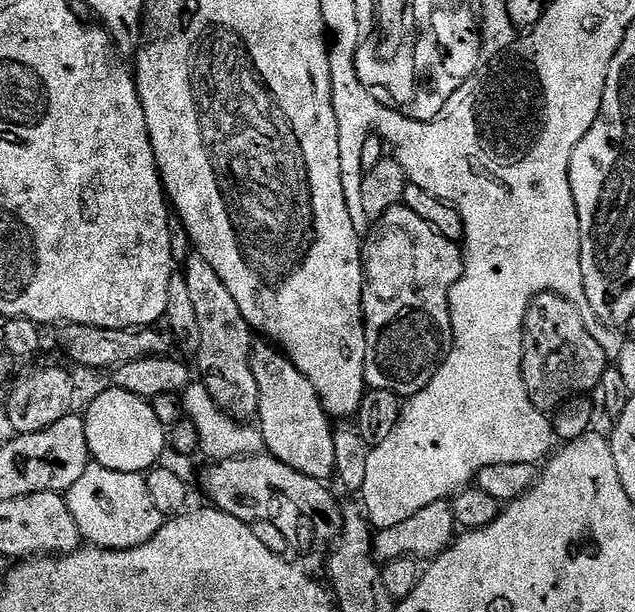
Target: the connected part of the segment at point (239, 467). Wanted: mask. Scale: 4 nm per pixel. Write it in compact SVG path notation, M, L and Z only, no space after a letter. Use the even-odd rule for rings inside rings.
M271 454L218 460L211 467L204 476L204 488L212 499L209 501L220 511L245 522L273 523L282 530L293 549L327 549L339 537L342 511L327 483L286 466Z

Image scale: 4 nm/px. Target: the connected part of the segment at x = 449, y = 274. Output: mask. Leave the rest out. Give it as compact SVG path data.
M401 202L395 204L386 214L382 214L380 219L371 225L372 233L366 236L366 243L362 248L364 257L364 329L366 330L366 374L364 383L369 389L392 391L399 398L407 398L418 394L431 382L434 374L442 366L442 362L447 358L452 347L452 315L450 314L450 290L458 282L458 278L464 269L464 253L461 245L454 240L448 240L426 218L418 218L414 210L410 210L408 205Z

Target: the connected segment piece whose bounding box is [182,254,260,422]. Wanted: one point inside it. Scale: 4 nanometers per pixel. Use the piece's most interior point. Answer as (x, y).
(225, 354)

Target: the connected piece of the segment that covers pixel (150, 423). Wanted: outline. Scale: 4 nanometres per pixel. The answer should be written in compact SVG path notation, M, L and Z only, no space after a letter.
M109 386L100 392L82 412L89 457L106 470L147 473L161 463L160 455L166 448L166 429L158 422L151 403L138 394Z

